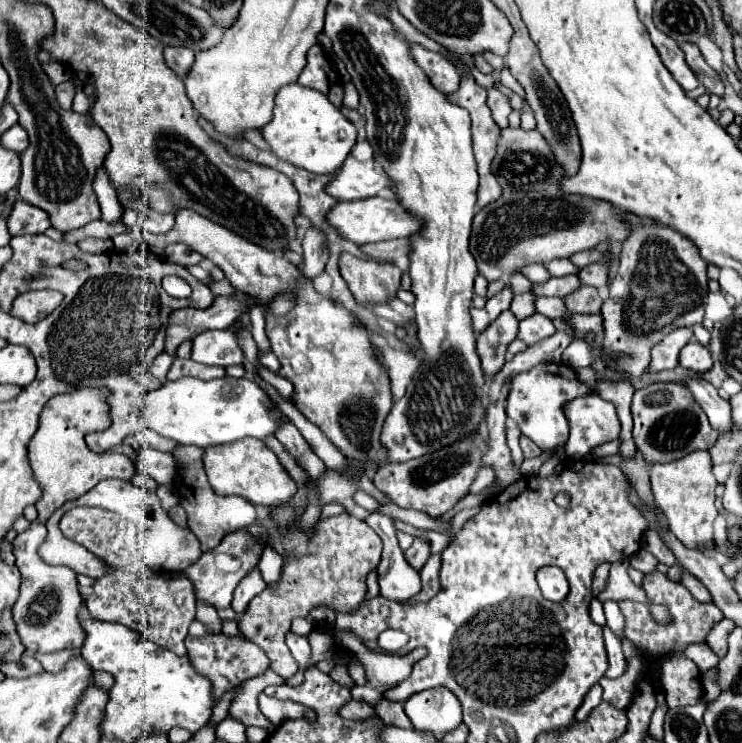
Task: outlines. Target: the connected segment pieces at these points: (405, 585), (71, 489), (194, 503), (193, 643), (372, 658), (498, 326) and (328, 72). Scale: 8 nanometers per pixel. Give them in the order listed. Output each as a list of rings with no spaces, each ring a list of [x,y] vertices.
[[[371,513],[365,521],[383,539],[383,557],[377,567],[381,595],[391,601],[409,601],[421,591],[421,577],[407,559],[397,543],[397,529],[393,517]]]
[[[83,389],[73,391],[71,395],[59,395],[51,399],[47,409],[43,411],[43,423],[39,425],[37,433],[29,441],[27,457],[31,463],[31,471],[35,481],[39,483],[43,495],[35,503],[39,513],[39,523],[47,523],[55,509],[59,509],[65,501],[77,499],[79,495],[93,489],[103,479],[123,479],[131,481],[135,473],[135,465],[123,453],[105,451],[95,453],[87,447],[83,435],[87,431],[97,431],[109,425],[107,417],[107,391],[103,389]]]
[[[179,445],[179,449],[175,449],[173,455],[175,455],[177,465],[179,465],[179,473],[177,473],[175,485],[177,485],[179,493],[181,493],[181,505],[183,505],[183,509],[187,511],[189,529],[195,533],[195,537],[199,539],[201,549],[203,549],[205,553],[207,553],[207,551],[213,551],[213,549],[219,545],[219,541],[221,541],[227,533],[237,531],[237,529],[243,529],[243,527],[251,525],[251,523],[257,519],[255,505],[249,503],[247,499],[243,499],[243,497],[223,497],[223,495],[217,495],[217,493],[211,489],[211,485],[207,483],[203,465],[201,465],[203,449]]]
[[[187,635],[185,639],[187,655],[195,671],[203,675],[205,679],[211,681],[213,687],[213,705],[221,701],[221,697],[231,691],[231,687],[237,687],[241,681],[249,677],[257,677],[269,669],[269,659],[263,653],[261,647],[257,647],[253,641],[245,639],[243,635],[237,637],[227,637],[227,635],[211,635],[211,637],[191,637]]]
[[[339,633],[337,641],[345,649],[357,655],[357,659],[363,663],[367,673],[367,685],[351,689],[353,699],[363,699],[363,701],[369,701],[371,705],[375,705],[377,699],[382,699],[387,689],[407,679],[413,665],[427,655],[425,647],[417,647],[404,656],[373,653],[373,651],[367,651],[353,633]]]
[[[503,311],[479,337],[477,353],[485,375],[495,375],[505,365],[507,345],[517,337],[517,319],[511,311]]]
[[[313,45],[307,53],[307,67],[301,71],[299,85],[303,87],[311,87],[321,91],[323,95],[329,97],[329,101],[333,101],[337,107],[341,107],[341,97],[343,97],[343,83],[337,75],[337,71],[333,69],[329,57],[325,55],[325,51],[319,45]]]

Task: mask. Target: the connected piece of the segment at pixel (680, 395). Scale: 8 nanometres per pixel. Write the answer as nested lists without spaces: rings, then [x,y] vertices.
[[[655,383],[637,389],[631,403],[633,441],[643,459],[651,465],[677,461],[697,449],[711,449],[717,441],[717,431],[709,425],[707,415],[695,403],[691,393],[677,383]]]

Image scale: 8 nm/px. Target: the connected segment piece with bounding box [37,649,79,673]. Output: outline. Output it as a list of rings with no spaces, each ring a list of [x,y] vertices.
[[[63,649],[57,653],[37,653],[37,659],[41,661],[41,665],[47,673],[59,673],[65,669],[69,657],[73,657],[77,653],[79,653],[77,649]]]

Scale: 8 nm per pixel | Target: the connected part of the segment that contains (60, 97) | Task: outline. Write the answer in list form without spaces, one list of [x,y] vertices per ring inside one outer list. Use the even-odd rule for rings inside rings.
[[[72,79],[55,88],[56,99],[62,109],[70,110],[75,96],[75,85]]]

